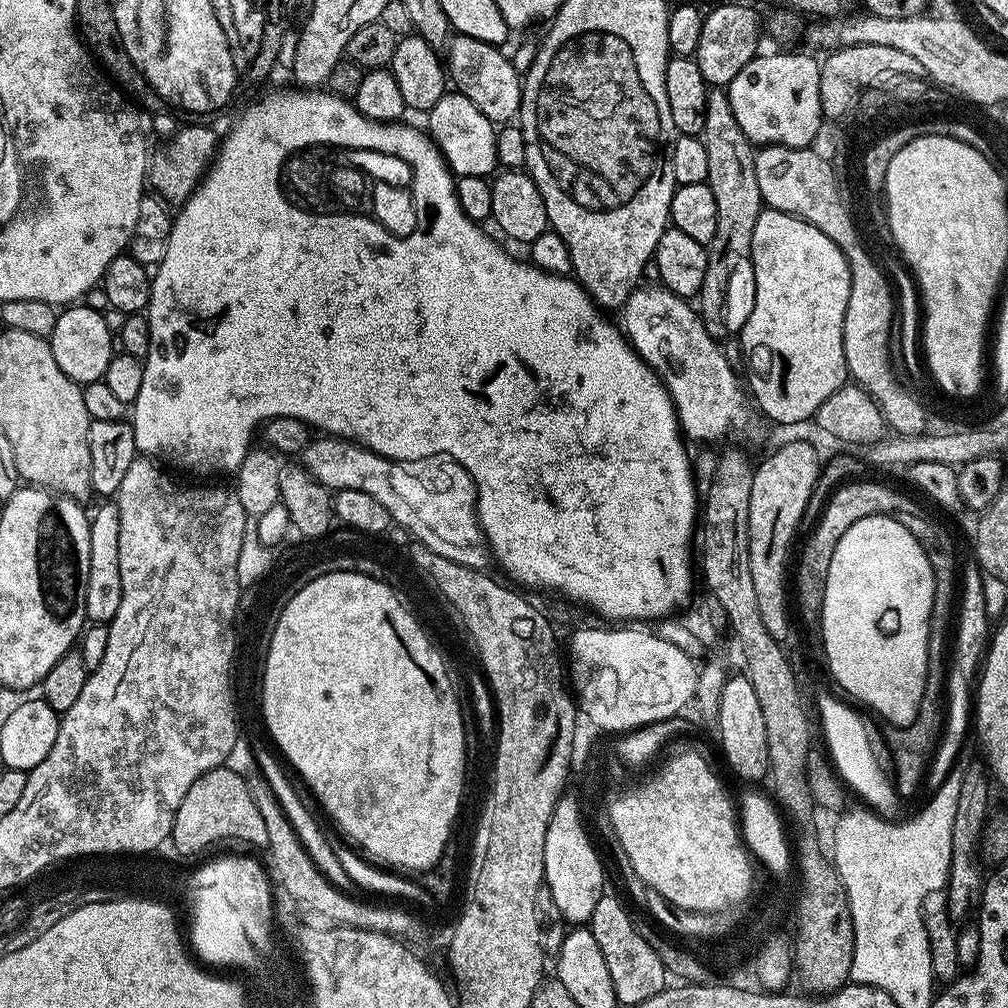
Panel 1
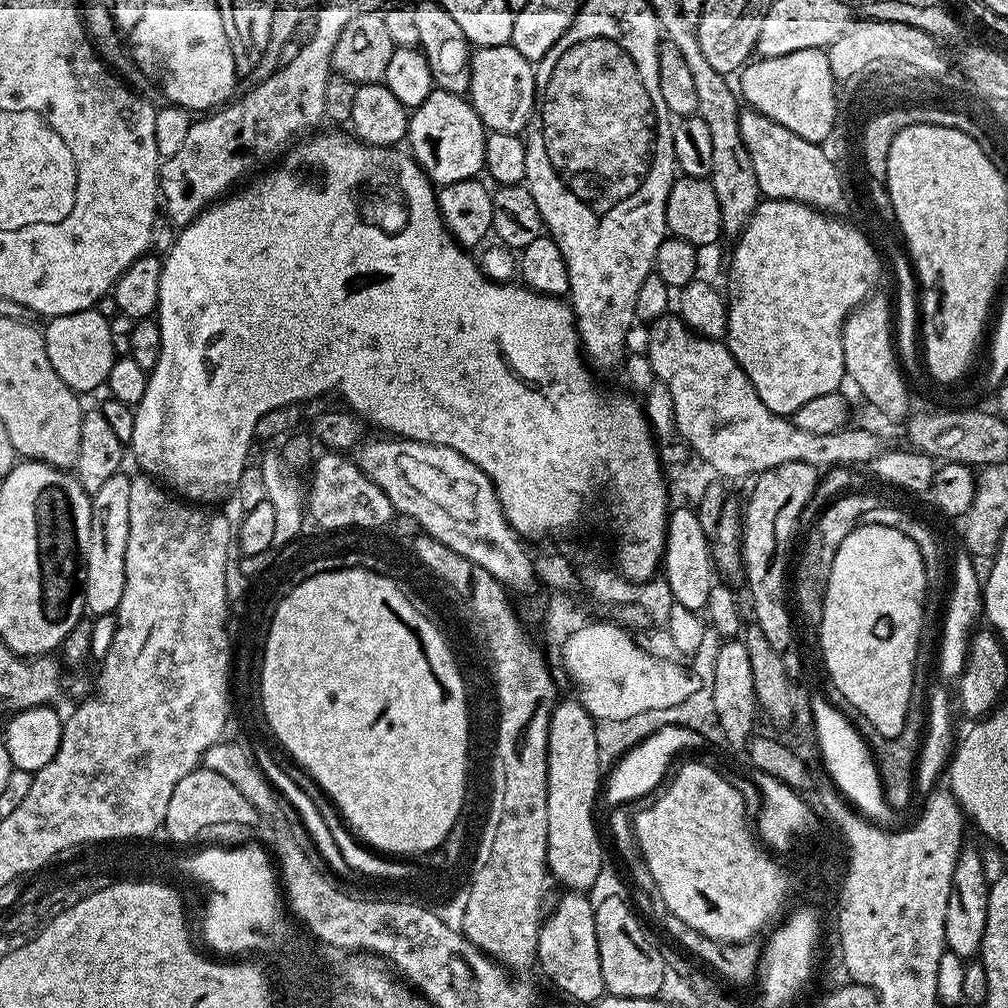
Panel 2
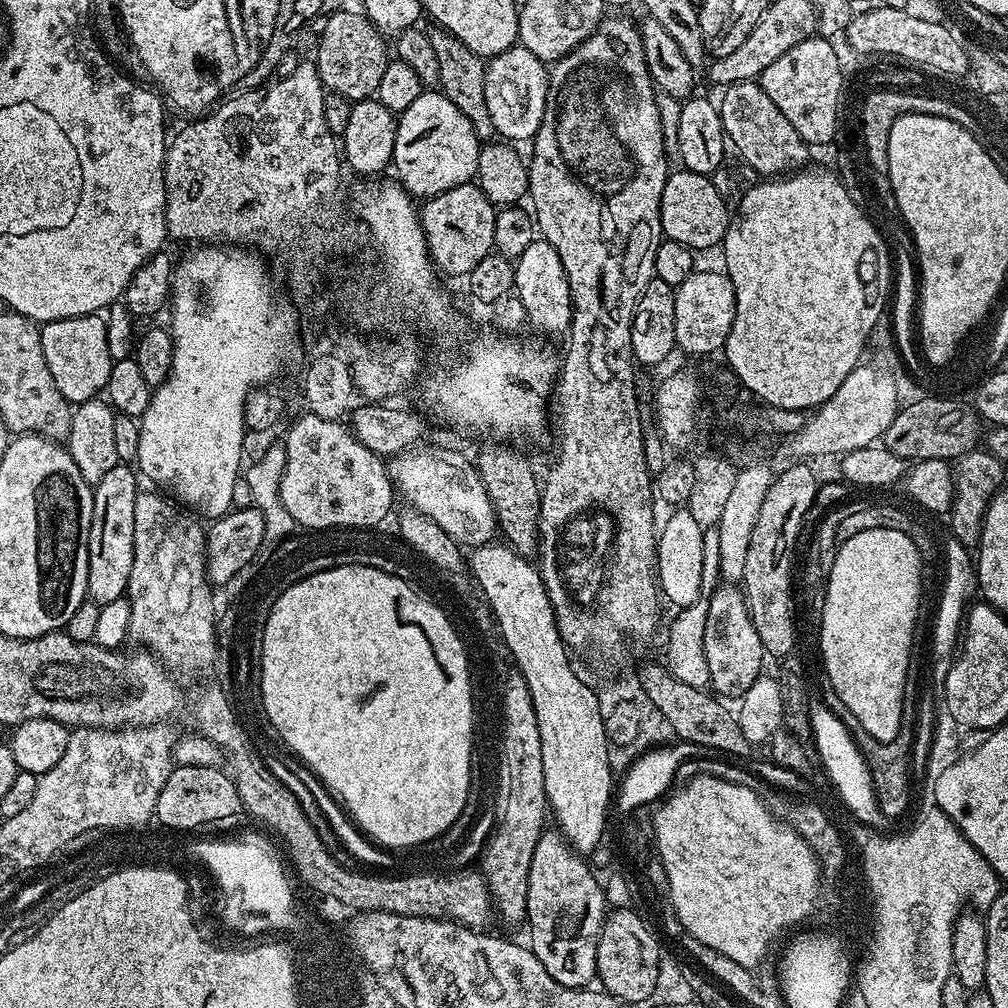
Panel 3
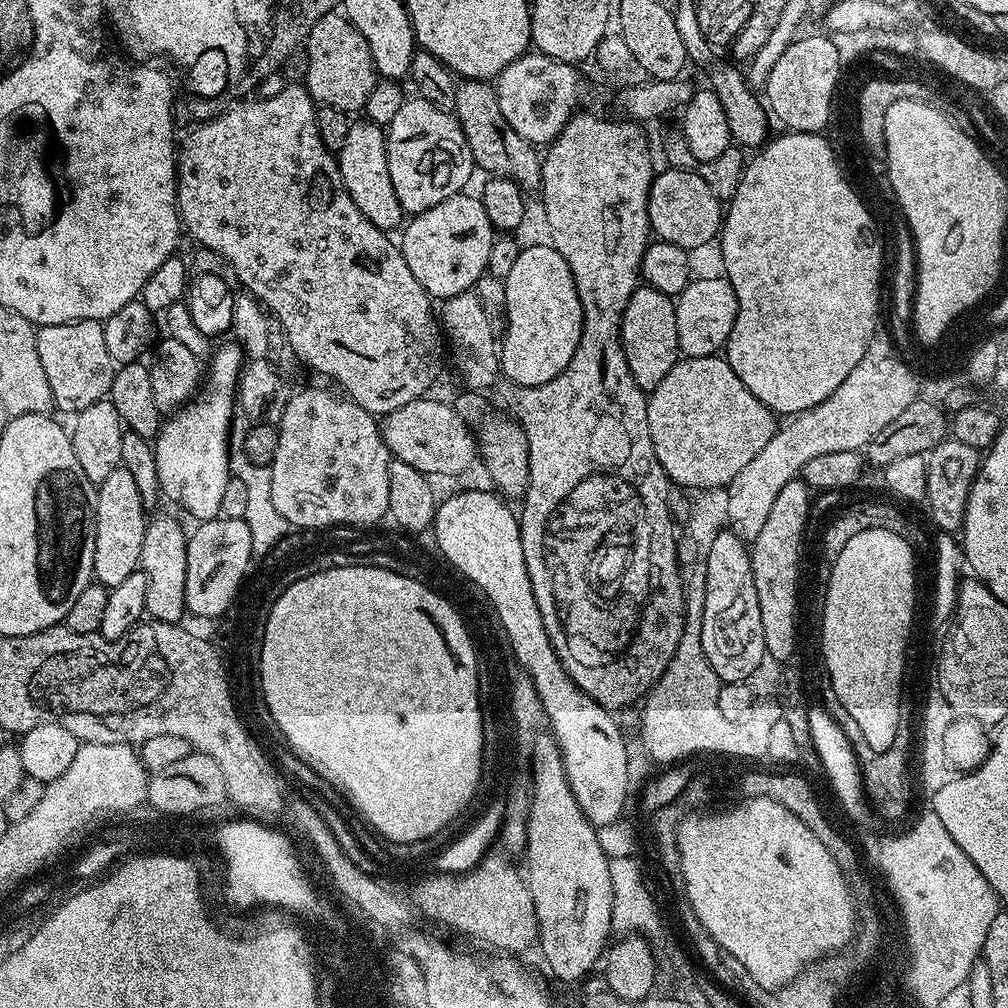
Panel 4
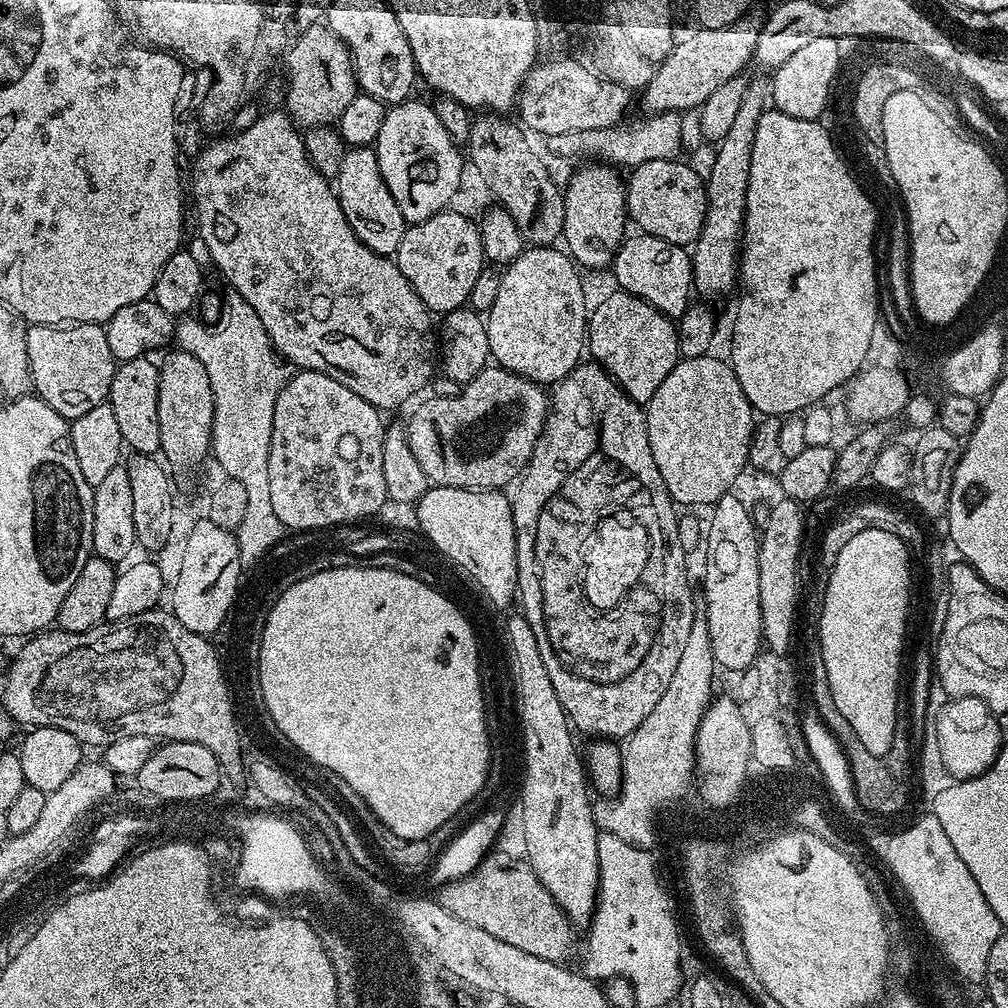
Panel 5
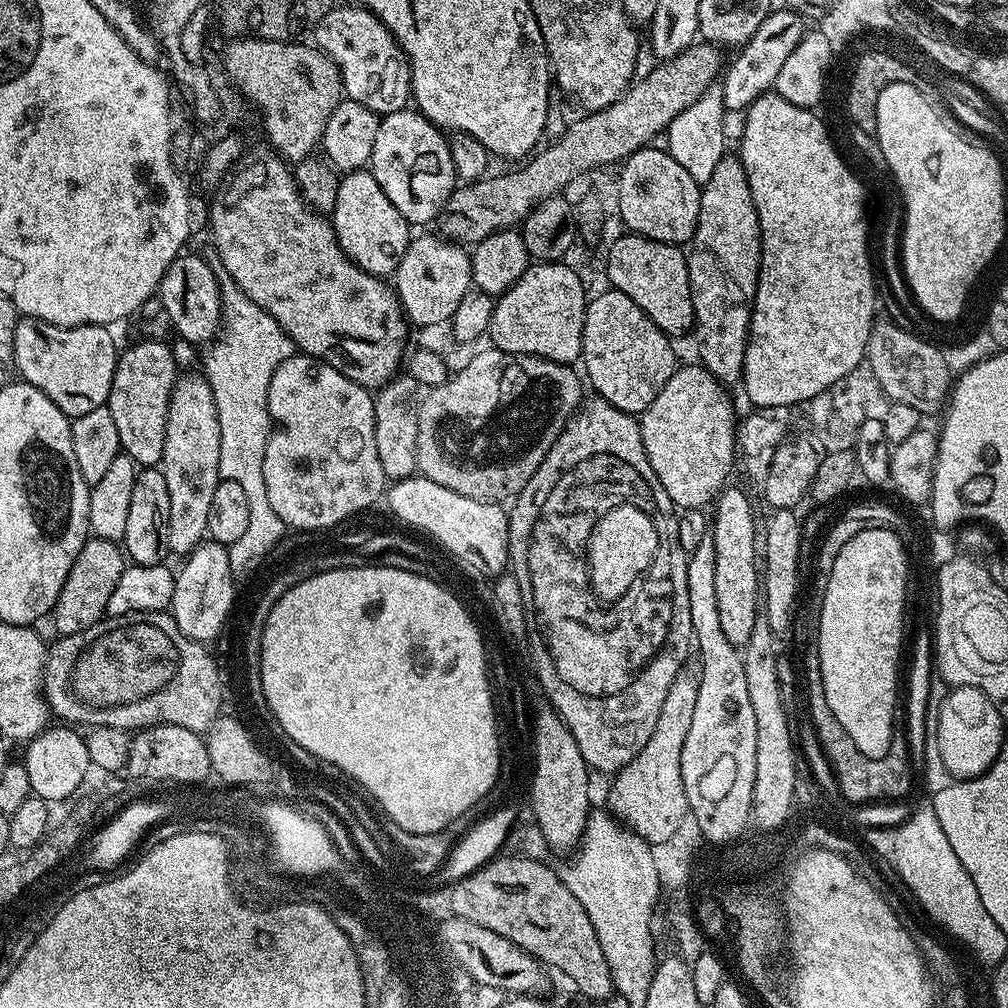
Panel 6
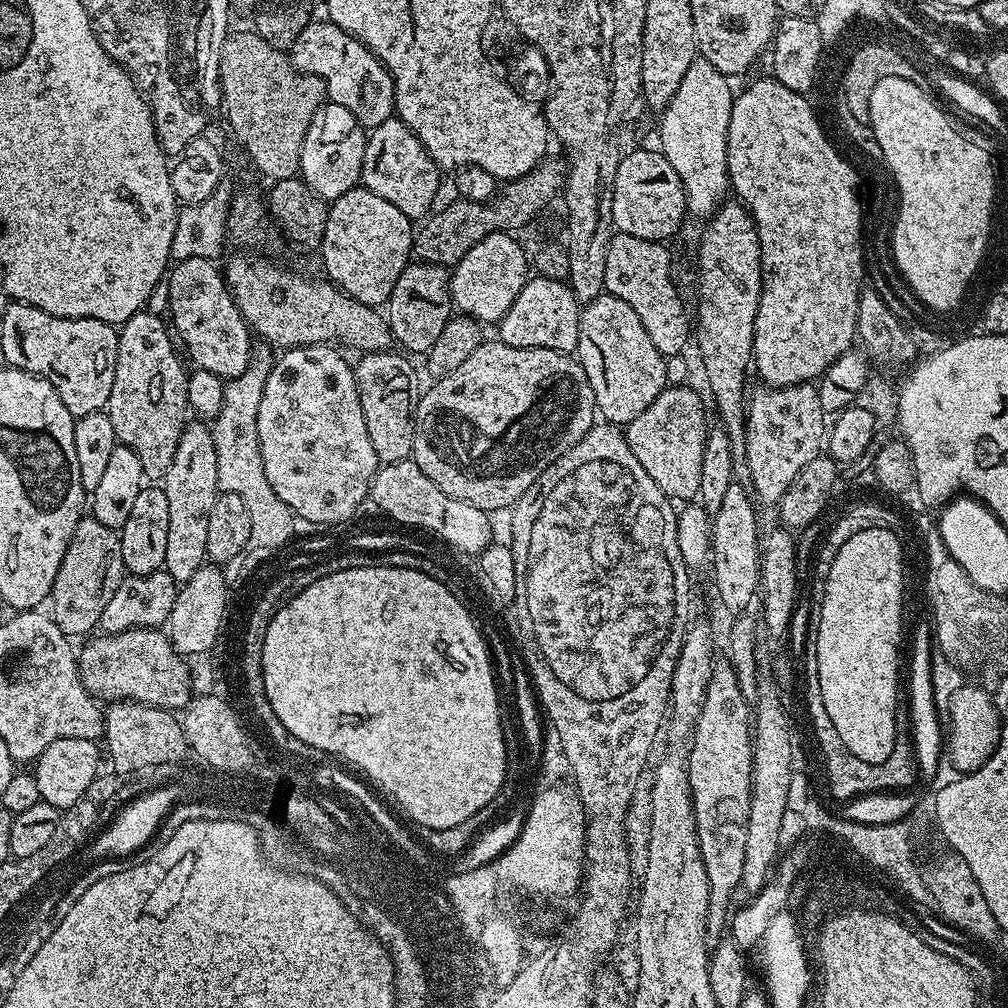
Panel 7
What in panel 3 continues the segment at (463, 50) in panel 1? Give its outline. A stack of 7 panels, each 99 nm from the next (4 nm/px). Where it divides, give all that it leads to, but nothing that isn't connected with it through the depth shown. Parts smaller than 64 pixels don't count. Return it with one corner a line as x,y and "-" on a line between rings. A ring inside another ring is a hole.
521,46
507,48
502,54
487,61
486,106
490,109
490,122
494,122
496,136
508,142
525,142
535,139
545,116
548,101
549,67
530,50

